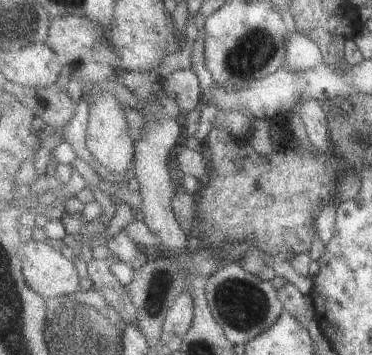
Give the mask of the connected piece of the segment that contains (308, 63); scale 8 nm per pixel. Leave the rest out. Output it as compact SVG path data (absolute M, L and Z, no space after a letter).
M301 30L285 34L285 48L287 54L283 68L291 72L309 70L323 63L323 54L317 42L305 36Z

